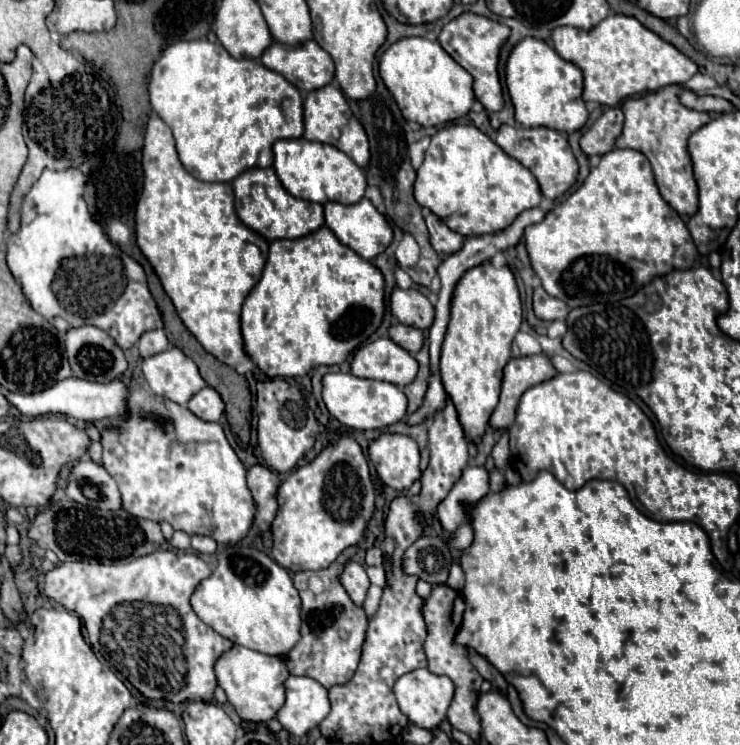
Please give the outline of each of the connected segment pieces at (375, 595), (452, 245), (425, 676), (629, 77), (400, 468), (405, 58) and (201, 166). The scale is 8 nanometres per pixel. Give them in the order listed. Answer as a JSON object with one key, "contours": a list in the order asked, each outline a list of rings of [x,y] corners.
{"contours":[[[[376,585],[370,586],[365,602],[363,604],[363,609],[367,617],[371,617],[378,610],[382,593],[383,593],[382,588]]],[[[428,215],[426,217],[426,225],[428,225],[428,233],[430,233],[430,243],[434,247],[436,253],[454,253],[462,247],[464,237],[456,231],[452,231],[442,219],[438,219],[436,215]]],[[[416,669],[402,675],[394,685],[394,695],[400,705],[400,711],[408,717],[408,723],[422,729],[436,729],[446,717],[446,709],[454,697],[454,683],[448,677],[430,673],[428,669]]],[[[610,13],[602,23],[598,23],[598,27],[594,31],[582,31],[582,29],[576,29],[576,27],[556,27],[552,31],[552,43],[554,43],[556,53],[564,61],[570,61],[570,63],[574,63],[582,69],[582,73],[584,73],[582,99],[584,101],[596,101],[596,103],[608,105],[608,107],[616,107],[624,99],[628,99],[636,93],[658,91],[658,89],[668,87],[668,85],[682,85],[694,73],[698,73],[698,67],[696,67],[694,61],[690,61],[674,45],[666,43],[662,37],[658,37],[656,33],[646,29],[638,19],[628,17],[628,15]]],[[[380,433],[370,441],[368,457],[382,483],[396,491],[406,491],[420,477],[420,451],[408,435]]],[[[404,37],[392,43],[380,59],[380,77],[394,95],[402,115],[422,127],[450,123],[466,115],[474,103],[472,75],[462,69],[438,41],[424,37]]],[[[208,39],[178,41],[166,47],[152,67],[148,93],[154,113],[174,131],[184,169],[200,181],[228,183],[248,169],[270,167],[274,141],[298,139],[304,131],[302,97],[292,83],[254,59],[234,59],[220,43],[210,43]]]]}

